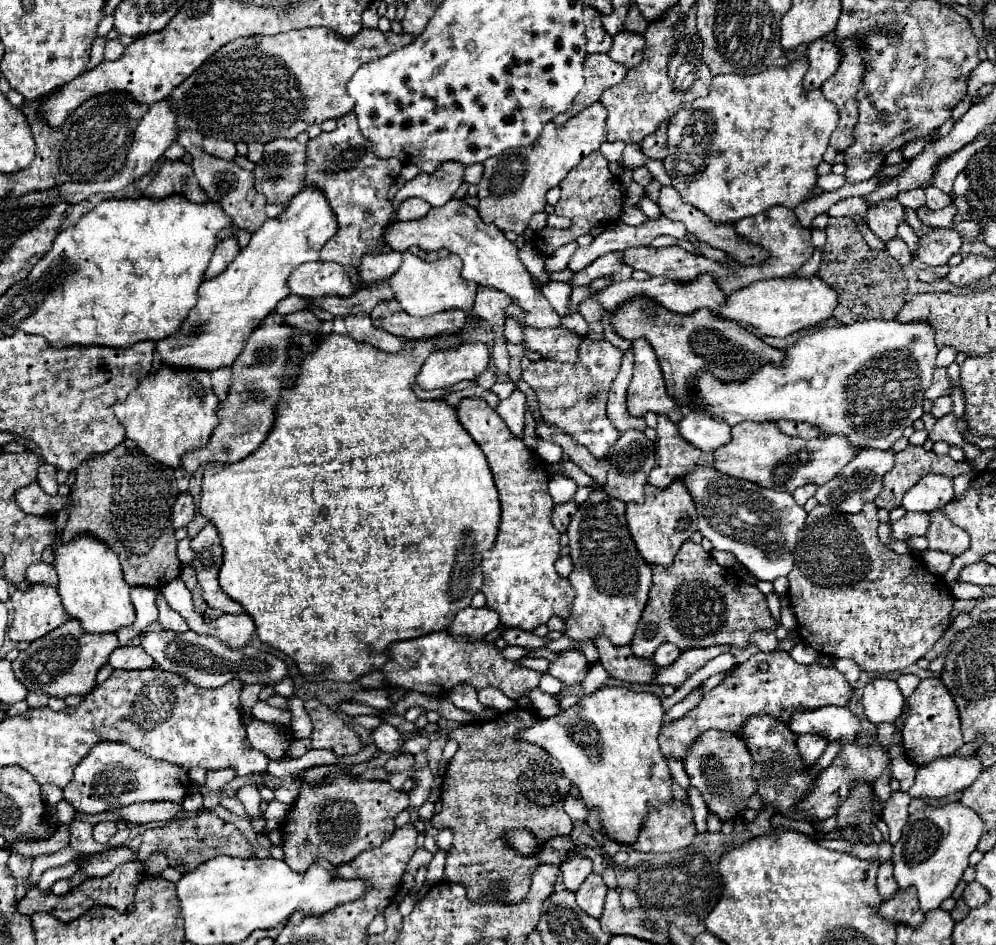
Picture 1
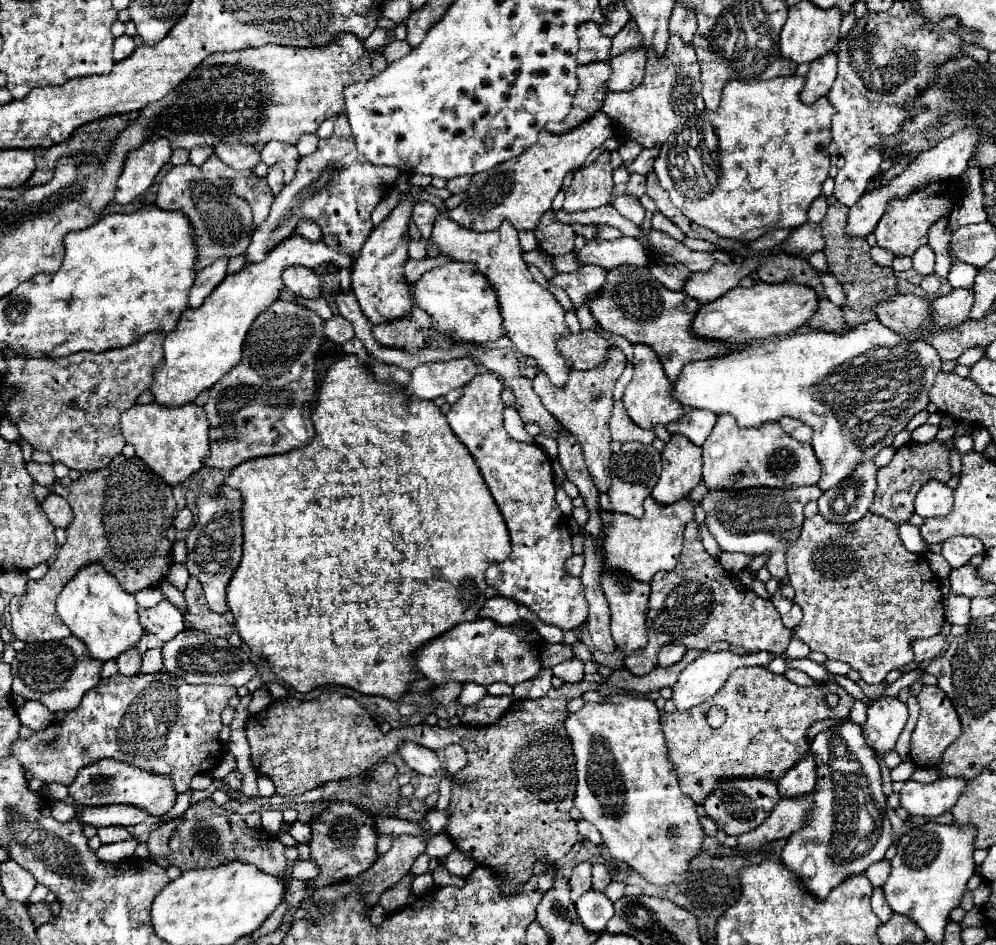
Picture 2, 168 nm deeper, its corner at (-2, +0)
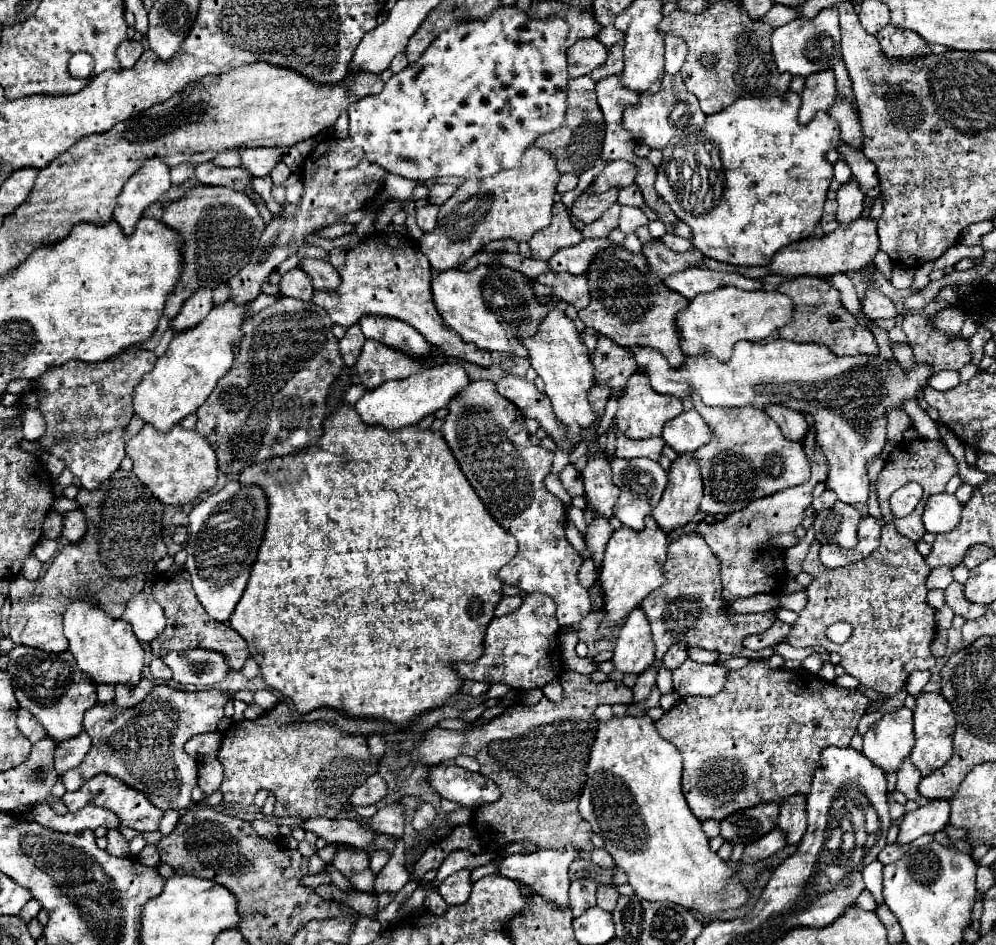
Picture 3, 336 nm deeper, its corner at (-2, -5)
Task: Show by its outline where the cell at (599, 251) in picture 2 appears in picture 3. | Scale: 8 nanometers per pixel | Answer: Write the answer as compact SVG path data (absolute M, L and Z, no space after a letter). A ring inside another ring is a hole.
M584 239L574 247L560 249L548 263L552 271L566 271L572 275L584 275L594 259L594 253L602 249L612 249L614 243L608 239Z

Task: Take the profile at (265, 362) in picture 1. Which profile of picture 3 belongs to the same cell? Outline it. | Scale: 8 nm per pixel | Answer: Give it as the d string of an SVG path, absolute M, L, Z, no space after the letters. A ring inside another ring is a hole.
M282 297L276 305L248 317L242 325L242 331L244 331L244 337L238 345L238 351L236 351L236 357L234 357L234 365L232 369L218 381L216 389L212 391L212 395L206 399L206 403L196 411L198 415L198 425L196 429L208 439L208 443L214 447L216 451L216 457L218 457L218 469L222 473L240 473L244 467L250 467L254 463L262 463L262 461L268 461L272 457L282 457L282 455L292 455L292 453L300 453L300 451L306 451L308 447L316 445L320 435L322 435L322 419L326 419L326 395L328 395L328 389L330 389L330 383L336 379L340 367L342 367L342 355L338 351L338 339L332 335L332 319L328 317L328 313L324 309L320 309L318 305L314 305L312 301L298 301L298 299L292 299L292 297Z

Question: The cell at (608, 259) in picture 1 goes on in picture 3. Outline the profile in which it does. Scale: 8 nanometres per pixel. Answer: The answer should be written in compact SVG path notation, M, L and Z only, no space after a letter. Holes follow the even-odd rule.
M542 273L538 279L538 283L548 285L554 289L556 297L572 303L576 309L584 309L590 303L590 287L586 285L586 277L584 275L572 275L572 273Z

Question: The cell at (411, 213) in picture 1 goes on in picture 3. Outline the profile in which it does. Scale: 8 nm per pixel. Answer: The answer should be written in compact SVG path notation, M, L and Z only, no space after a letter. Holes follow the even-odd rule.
M426 205L416 209L416 223L424 233L430 233L436 227L436 217L438 217L436 205Z

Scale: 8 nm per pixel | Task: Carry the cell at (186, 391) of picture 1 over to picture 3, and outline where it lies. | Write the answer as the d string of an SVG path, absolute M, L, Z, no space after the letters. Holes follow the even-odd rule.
M180 423L170 433L158 433L152 425L144 425L128 443L126 455L134 461L136 477L158 497L164 505L186 505L202 491L216 483L216 453L198 431L188 431Z

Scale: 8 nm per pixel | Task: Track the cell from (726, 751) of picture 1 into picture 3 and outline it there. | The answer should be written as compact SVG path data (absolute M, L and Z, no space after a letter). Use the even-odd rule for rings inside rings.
M778 803L754 805L750 809L742 809L742 813L734 813L734 817L720 821L720 835L734 843L752 843L766 835L776 827L778 819Z

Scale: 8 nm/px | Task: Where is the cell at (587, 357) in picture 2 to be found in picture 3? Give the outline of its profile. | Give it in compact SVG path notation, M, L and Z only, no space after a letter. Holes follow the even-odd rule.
M598 335L596 351L592 353L592 365L596 373L596 381L602 385L610 385L614 393L624 391L628 377L634 373L634 357L628 349L616 345L614 341Z

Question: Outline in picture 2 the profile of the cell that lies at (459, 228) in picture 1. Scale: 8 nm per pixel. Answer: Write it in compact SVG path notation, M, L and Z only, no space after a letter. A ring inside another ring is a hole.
M440 214L438 220L434 222L430 240L440 246L442 254L462 262L470 260L472 264L476 264L478 272L486 274L490 284L494 284L494 290L498 290L500 312L504 318L502 326L506 330L506 336L514 342L520 354L536 360L536 366L548 376L548 380L554 386L564 388L568 382L568 374L572 372L572 366L558 352L556 340L562 336L570 336L570 330L564 320L566 312L554 298L554 294L550 294L544 286L540 286L528 272L528 266L522 260L522 248L518 242L516 228L510 222L504 222L494 232L474 232L452 222L446 214Z

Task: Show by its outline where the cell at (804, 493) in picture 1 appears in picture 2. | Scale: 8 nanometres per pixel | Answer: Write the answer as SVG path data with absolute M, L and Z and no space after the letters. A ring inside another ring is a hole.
M878 320L856 326L846 336L830 336L828 332L790 334L762 346L744 346L720 358L690 362L684 366L678 380L672 384L672 396L686 406L730 414L738 426L754 428L764 422L776 422L782 416L802 420L814 430L812 448L822 464L818 488L828 490L848 478L858 464L872 460L882 448L892 444L892 438L904 430L908 420L928 406L928 390L934 376L942 368L942 358L924 340L910 342L888 330Z

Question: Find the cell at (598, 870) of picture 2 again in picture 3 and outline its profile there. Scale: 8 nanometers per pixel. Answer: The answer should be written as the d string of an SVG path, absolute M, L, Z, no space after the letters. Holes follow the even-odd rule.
M600 883L598 885L598 891L596 891L596 899L598 899L598 907L604 909L604 911L612 911L616 907L616 901L618 901L618 891L616 887L610 887L610 885L604 885Z

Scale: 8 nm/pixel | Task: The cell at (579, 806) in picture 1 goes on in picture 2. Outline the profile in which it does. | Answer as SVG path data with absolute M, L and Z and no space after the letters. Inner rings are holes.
M580 820L580 822L578 822L578 830L580 830L580 834L582 834L586 840L590 840L594 846L600 846L600 844L602 844L602 836L600 836L600 832L598 832L590 822Z

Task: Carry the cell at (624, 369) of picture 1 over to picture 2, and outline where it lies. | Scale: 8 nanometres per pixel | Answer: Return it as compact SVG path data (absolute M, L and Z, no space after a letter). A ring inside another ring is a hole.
M614 402L612 418L610 418L610 432L612 440L624 444L624 442L642 442L642 444L652 444L654 442L654 432L648 432L644 428L638 428L628 416L626 410L622 408L622 402Z

